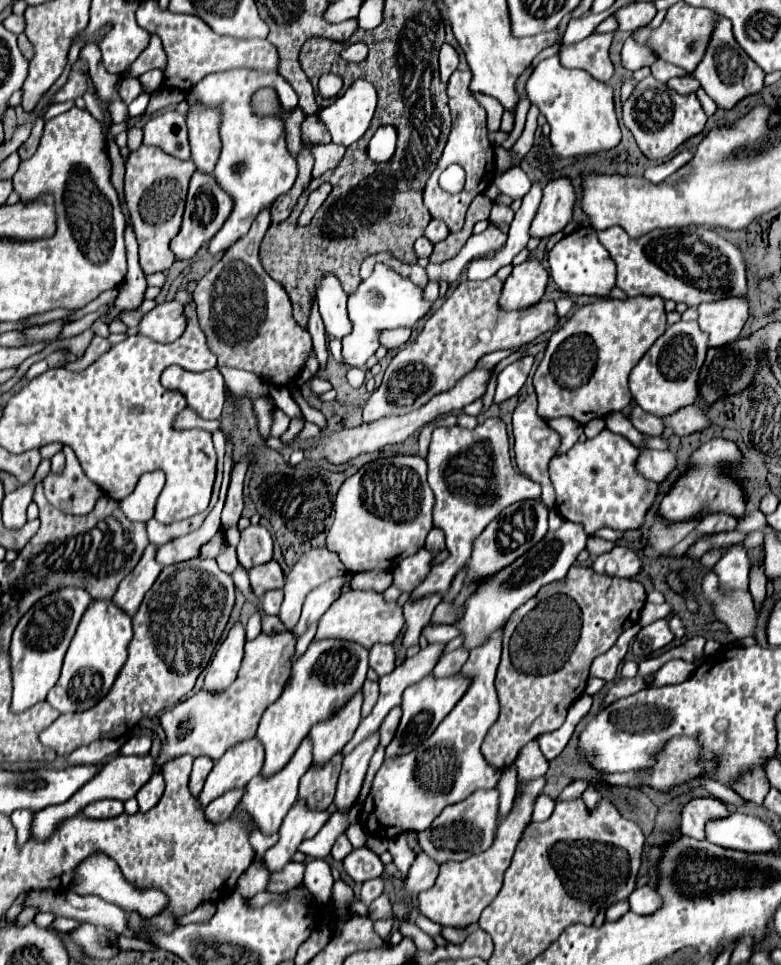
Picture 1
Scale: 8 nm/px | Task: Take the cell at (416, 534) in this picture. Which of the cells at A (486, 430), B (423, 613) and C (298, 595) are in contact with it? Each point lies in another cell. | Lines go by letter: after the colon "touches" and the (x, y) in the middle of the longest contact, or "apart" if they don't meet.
A: touches (432, 492)
B: apart
C: touches (339, 557)

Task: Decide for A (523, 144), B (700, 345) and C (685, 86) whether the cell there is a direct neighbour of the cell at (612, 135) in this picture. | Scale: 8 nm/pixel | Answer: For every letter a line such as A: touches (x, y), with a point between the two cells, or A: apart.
A: touches (537, 107)
B: apart
C: apart

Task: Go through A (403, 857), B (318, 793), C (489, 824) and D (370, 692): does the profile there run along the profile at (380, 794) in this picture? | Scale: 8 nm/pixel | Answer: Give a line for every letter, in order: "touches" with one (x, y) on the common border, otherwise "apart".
A: touches (402, 833)
B: apart
C: touches (455, 803)
D: apart

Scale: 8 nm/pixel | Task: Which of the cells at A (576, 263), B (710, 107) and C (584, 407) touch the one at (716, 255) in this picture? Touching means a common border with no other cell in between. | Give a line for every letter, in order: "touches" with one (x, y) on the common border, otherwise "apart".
A: touches (608, 253)
B: apart
C: touches (648, 295)

